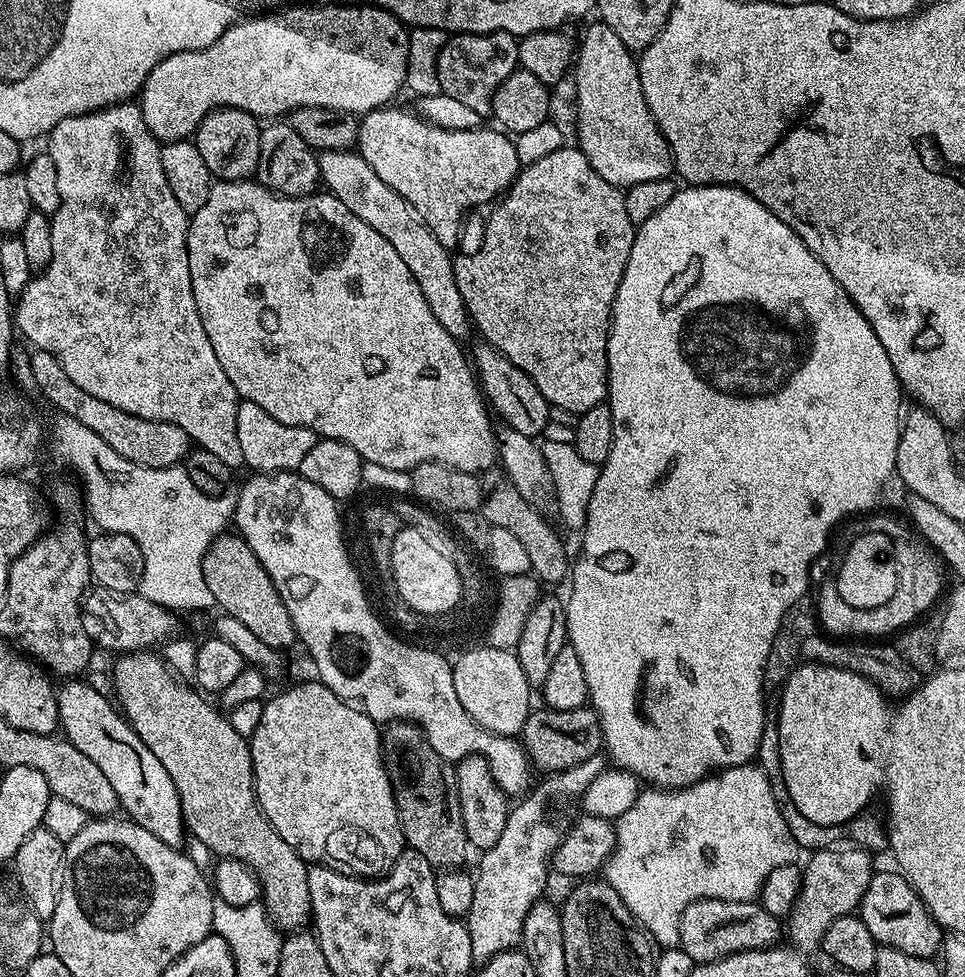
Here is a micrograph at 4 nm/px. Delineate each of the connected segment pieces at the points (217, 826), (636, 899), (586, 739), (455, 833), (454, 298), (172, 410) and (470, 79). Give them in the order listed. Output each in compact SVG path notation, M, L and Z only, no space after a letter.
M141 650L121 655L117 660L120 661L112 668L112 684L116 687L117 696L115 699L132 729L139 734L142 742L146 742L146 746L150 746L150 754L154 754L158 762L166 766L166 774L170 774L174 780L182 802L187 831L195 840L202 842L202 846L210 849L213 857L237 860L252 868L260 883L264 910L275 927L281 930L303 929L312 919L309 865L264 817L264 811L256 800L249 741L234 731L234 726L230 726L227 715L219 707L211 708L195 687L187 688L184 685L187 683L169 668L163 655L152 650Z
M755 763L739 764L733 768L723 769L709 774L696 784L675 790L641 791L637 800L624 814L614 820L616 829L616 848L603 866L602 876L609 886L622 898L624 905L630 910L640 927L652 937L661 949L674 948L680 942L680 915L690 906L693 900L750 900L755 901L760 894L760 887L766 882L770 870L778 870L778 866L796 864L802 850L794 842L794 834L790 834L790 826L786 826L786 818L781 801L776 801L777 789L768 781L767 771L763 767L755 768Z
M585 706L578 710L554 710L538 708L529 711L523 724L520 741L524 745L529 763L544 772L555 774L562 770L570 770L570 766L578 766L578 762L586 762L586 758L597 755L602 748L600 721L596 719L591 707Z
M406 720L389 723L382 732L384 768L392 783L405 845L422 854L433 869L460 868L470 853L456 785L456 770L430 746L417 724Z
M330 150L320 152L318 157L323 187L334 198L338 198L338 202L342 202L350 214L358 214L366 226L374 226L374 230L378 230L378 234L382 234L382 238L386 238L386 242L398 250L402 262L406 262L410 274L414 274L414 282L418 282L418 290L422 290L426 306L430 306L434 318L442 322L444 329L455 340L463 341L468 328L470 332L470 324L462 294L458 294L458 282L454 282L453 253L444 248L438 238L434 238L426 222L422 222L418 210L414 210L414 206L410 206L402 194L390 190L390 186L386 186L386 182L382 182L382 178L370 170L359 151Z
M125 102L112 104L99 112L83 112L81 116L62 118L58 126L54 126L46 137L46 150L50 158L54 158L54 166L58 169L58 198L60 205L52 221L52 241L54 252L50 254L50 262L44 269L33 275L24 291L20 293L14 304L14 328L33 345L33 349L49 352L66 370L70 382L74 386L82 386L86 394L94 394L94 398L102 398L102 402L110 402L110 406L118 406L118 410L126 410L126 414L134 414L143 420L161 420L170 422L182 430L186 430L189 441L193 445L210 450L226 466L236 470L244 464L242 446L238 442L238 406L241 399L236 395L230 378L226 378L226 370L214 358L214 346L210 346L210 338L206 338L206 329L202 327L202 318L198 318L198 306L194 306L194 294L190 282L190 258L188 257L188 222L189 213L178 206L178 198L170 191L170 182L166 182L166 174L162 170L160 150L161 141L146 126L144 115L140 112L139 103Z
M466 32L463 34L452 34L445 39L442 46L442 54L438 56L438 82L440 83L441 92L450 94L450 98L454 98L457 102L463 102L464 105L470 106L473 110L478 110L481 118L487 117L492 110L492 99L498 90L498 86L502 86L502 82L506 82L506 78L510 78L510 74L516 71L518 67L518 40L517 37L511 36L509 32Z

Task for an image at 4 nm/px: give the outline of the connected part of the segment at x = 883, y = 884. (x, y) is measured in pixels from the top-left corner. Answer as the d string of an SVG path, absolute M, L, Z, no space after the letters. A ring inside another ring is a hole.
M873 871L870 886L866 886L866 894L860 899L858 914L862 922L866 922L866 930L874 934L877 945L902 950L902 954L914 954L914 958L927 960L933 959L941 951L945 933L940 923L928 913L916 891L899 871Z

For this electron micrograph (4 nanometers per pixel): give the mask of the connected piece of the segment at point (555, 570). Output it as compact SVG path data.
M493 466L480 476L480 485L484 491L484 500L480 503L479 511L484 512L487 522L493 528L510 530L518 542L522 542L527 556L530 558L532 572L545 585L556 584L559 580L567 581L570 576L570 556L568 560L568 548L564 540L552 529L552 524L540 513L537 505L531 504L510 482L510 478L499 467Z

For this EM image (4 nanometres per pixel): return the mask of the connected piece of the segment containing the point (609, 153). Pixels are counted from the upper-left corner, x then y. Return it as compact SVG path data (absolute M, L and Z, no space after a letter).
M595 22L578 40L574 52L574 76L576 72L576 140L580 152L586 154L590 166L606 178L615 188L627 190L638 182L650 182L654 178L669 178L673 175L672 151L657 126L656 119L650 114L650 106L642 92L640 65L637 57L602 22Z

